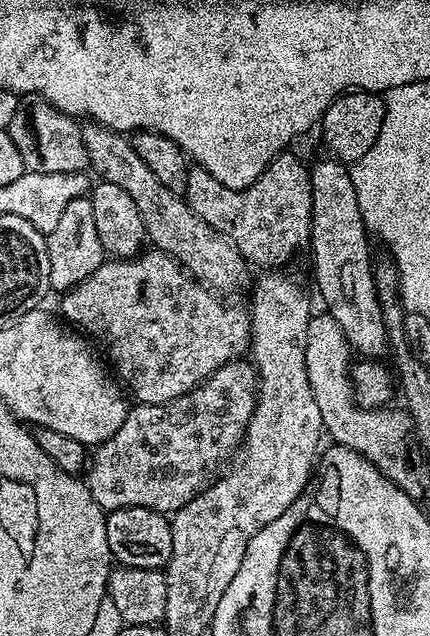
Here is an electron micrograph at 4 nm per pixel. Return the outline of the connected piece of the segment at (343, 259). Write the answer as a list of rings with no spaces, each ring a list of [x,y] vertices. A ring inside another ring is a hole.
[[[326,159],[313,164],[309,170],[313,194],[309,253],[315,267],[315,284],[319,287],[320,298],[327,303],[326,315],[332,316],[341,326],[352,353],[363,358],[383,358],[388,355],[389,345],[377,298],[372,241],[363,227],[350,169],[340,160]]]

